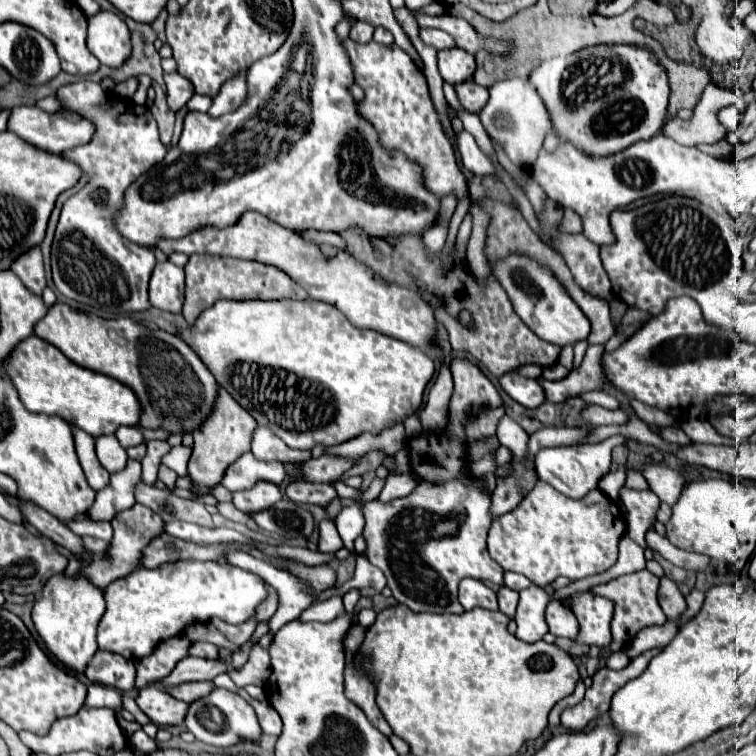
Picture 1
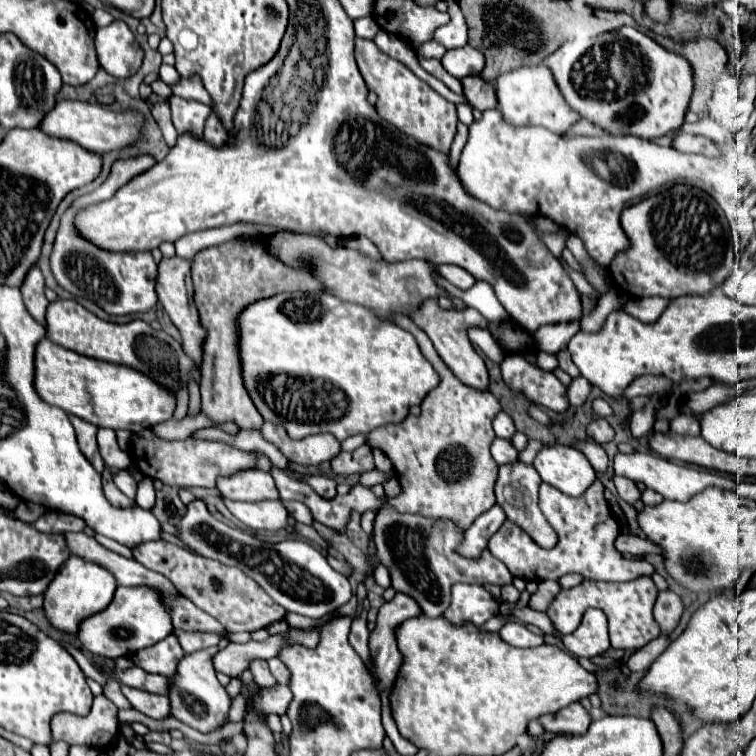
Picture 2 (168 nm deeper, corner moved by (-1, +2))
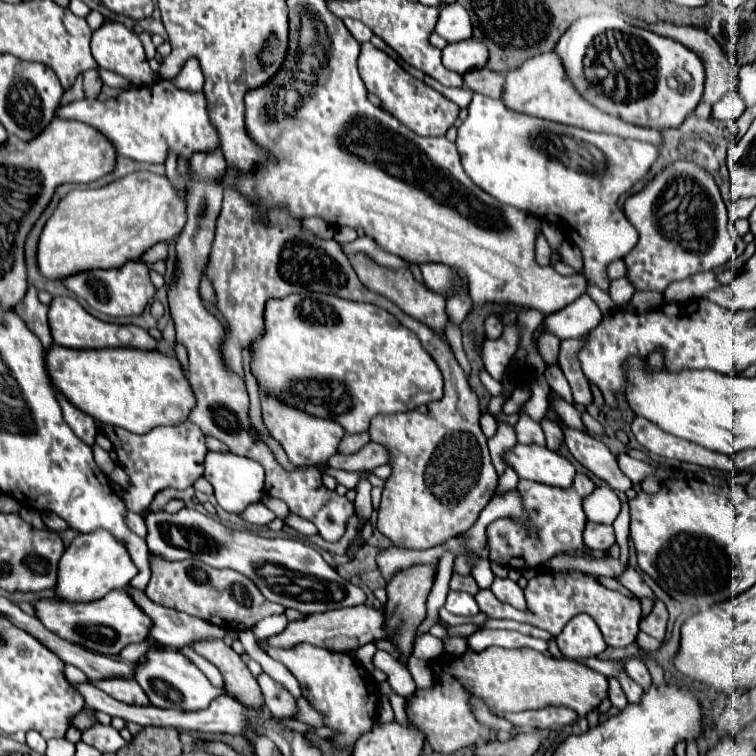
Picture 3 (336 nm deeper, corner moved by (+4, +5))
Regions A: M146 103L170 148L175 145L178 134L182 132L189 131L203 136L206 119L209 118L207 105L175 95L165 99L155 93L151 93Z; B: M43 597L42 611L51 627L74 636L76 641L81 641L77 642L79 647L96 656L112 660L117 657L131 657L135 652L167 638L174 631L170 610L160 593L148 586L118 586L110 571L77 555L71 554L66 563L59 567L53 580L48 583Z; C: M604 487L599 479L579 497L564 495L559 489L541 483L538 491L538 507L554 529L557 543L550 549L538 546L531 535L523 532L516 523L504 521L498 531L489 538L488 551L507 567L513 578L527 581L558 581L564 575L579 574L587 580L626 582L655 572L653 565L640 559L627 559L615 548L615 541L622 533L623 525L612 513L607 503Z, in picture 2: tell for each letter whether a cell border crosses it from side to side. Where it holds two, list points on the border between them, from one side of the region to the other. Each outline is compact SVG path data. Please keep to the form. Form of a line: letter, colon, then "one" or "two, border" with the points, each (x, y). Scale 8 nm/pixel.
A: two, border (168, 99), (170, 118), (177, 134)
B: two, border (118, 586), (108, 605), (98, 612), (91, 614), (79, 625), (76, 637)
C: one

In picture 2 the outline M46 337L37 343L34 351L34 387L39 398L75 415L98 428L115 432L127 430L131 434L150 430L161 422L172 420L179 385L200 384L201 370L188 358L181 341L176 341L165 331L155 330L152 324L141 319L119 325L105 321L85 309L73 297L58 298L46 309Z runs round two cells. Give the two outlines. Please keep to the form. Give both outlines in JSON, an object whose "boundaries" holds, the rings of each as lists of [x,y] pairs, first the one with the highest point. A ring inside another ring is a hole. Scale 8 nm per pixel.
{"boundaries":[[[[73,297],[58,298],[50,302],[45,319],[46,336],[52,343],[62,345],[78,355],[135,369],[150,377],[173,396],[179,393],[181,383],[187,386],[191,382],[200,384],[201,370],[192,358],[188,358],[181,341],[176,341],[162,329],[155,330],[152,324],[141,319],[122,325],[111,323],[85,309]]],[[[47,336],[37,343],[34,351],[34,387],[39,398],[47,405],[59,407],[70,416],[75,415],[75,417],[79,417],[79,419],[95,425],[95,427],[109,428],[115,432],[127,430],[131,434],[137,434],[141,431],[150,430],[161,422],[172,420],[176,409],[176,396],[162,389],[157,382],[143,373],[130,367],[78,355],[74,351],[65,349],[62,345],[52,343],[47,339]]]]}

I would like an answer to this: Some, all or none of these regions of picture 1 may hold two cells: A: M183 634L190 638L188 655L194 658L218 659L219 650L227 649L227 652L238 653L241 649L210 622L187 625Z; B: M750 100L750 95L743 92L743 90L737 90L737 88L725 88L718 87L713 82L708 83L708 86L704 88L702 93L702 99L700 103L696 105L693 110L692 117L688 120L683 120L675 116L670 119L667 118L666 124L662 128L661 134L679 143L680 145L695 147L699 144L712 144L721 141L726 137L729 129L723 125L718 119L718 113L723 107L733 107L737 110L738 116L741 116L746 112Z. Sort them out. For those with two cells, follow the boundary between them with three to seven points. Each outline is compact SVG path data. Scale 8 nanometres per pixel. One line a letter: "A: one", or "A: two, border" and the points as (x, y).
A: two, border (191, 642), (207, 641), (219, 649)
B: one

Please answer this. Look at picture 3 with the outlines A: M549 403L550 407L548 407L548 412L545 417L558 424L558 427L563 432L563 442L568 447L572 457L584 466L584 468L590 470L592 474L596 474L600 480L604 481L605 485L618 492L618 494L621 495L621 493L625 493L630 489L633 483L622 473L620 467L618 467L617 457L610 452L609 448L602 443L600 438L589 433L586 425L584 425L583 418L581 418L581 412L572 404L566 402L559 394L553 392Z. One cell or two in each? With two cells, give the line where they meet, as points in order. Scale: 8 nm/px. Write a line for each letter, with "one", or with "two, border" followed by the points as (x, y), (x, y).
A: two, border (550, 406), (567, 425), (588, 433)

